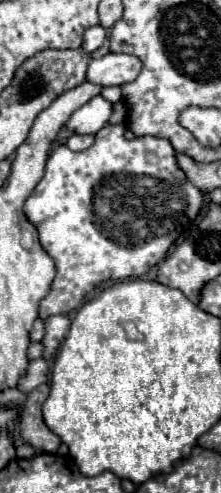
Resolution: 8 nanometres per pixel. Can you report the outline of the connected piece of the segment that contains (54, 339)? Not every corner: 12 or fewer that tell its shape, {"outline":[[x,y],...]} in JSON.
{"outline":[[49,316],[43,356],[51,358],[69,330],[69,318]]}

